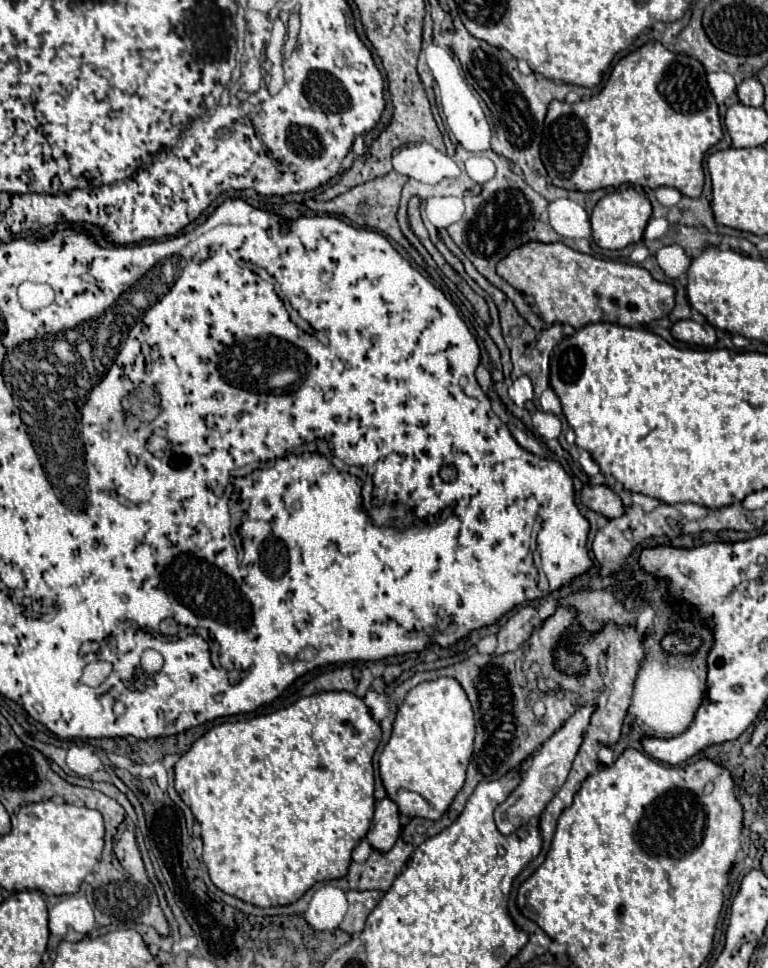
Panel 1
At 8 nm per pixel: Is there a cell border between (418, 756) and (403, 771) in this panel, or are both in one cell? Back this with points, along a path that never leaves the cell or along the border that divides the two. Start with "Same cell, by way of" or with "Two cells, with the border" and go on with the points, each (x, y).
Same cell, by way of (411, 763)

